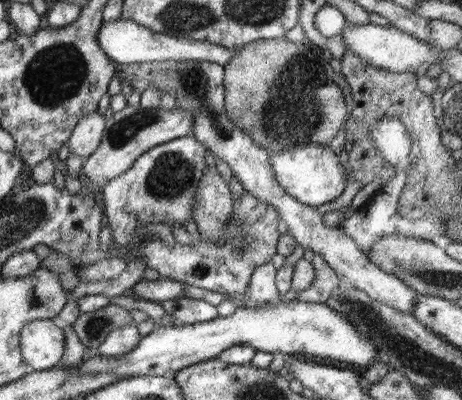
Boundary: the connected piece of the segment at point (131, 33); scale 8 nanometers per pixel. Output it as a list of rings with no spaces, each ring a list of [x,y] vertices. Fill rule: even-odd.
[[[122,17],[104,23],[101,32],[98,33],[98,42],[102,50],[114,63],[131,64],[152,61],[212,61],[225,66],[234,57],[236,50],[228,50],[222,46],[214,45],[208,41],[186,40],[180,37],[172,37],[155,33],[134,21],[126,21]]]

